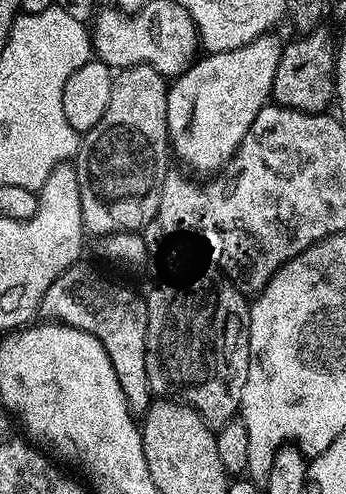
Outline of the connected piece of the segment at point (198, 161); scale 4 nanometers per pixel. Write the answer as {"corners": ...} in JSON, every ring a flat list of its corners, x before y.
{"corners":[[269,32,258,36,250,44,233,50,223,50,217,54,211,52,197,57,185,74,180,74,168,87,168,141,173,155,176,154,192,170,203,176,212,176,223,170,233,154,242,144,246,132,250,132,250,124,258,116,263,106,269,105,274,84,274,72,278,68,278,60,282,42]]}

